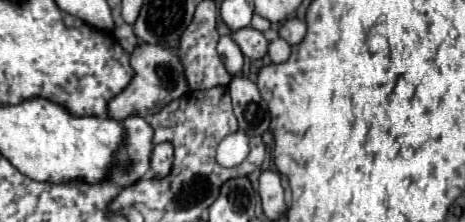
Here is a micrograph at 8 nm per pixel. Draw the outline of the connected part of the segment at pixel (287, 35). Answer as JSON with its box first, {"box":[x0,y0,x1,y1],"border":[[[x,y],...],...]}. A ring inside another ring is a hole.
{"box":[279,18,307,44],"border":[[[289,18],[289,20],[285,20],[285,22],[281,24],[281,28],[279,28],[279,36],[281,36],[283,40],[287,40],[289,44],[299,44],[299,40],[303,40],[305,32],[307,32],[307,26],[305,26],[305,22],[299,20],[299,18]]]}

